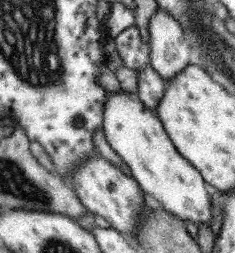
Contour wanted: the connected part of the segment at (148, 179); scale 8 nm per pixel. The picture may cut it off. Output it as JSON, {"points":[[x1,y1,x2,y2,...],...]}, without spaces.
{"points":[[119,91,119,94,109,93,107,104,103,111,104,127,103,133,109,146,119,155,125,164,131,169,132,175,137,180,142,191,154,196,165,208,165,211,178,216,183,222,193,220,198,226,201,223,211,225,212,208,211,197,205,189,205,181,202,174,175,148,171,139,164,130,162,122,155,112,145,108,140,100,127,91]]}

